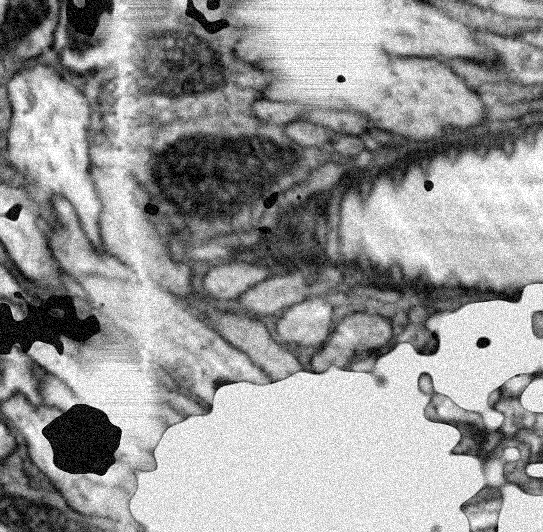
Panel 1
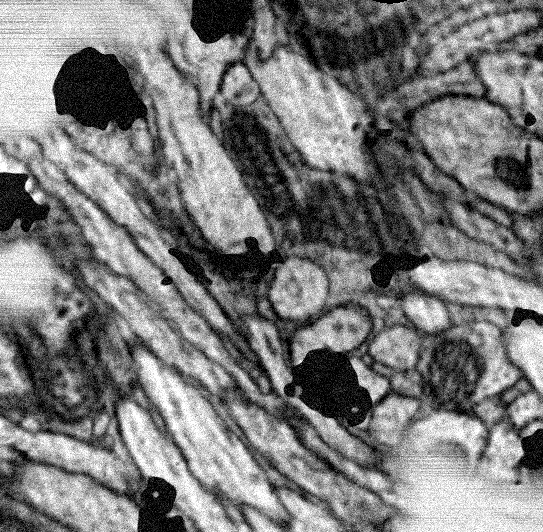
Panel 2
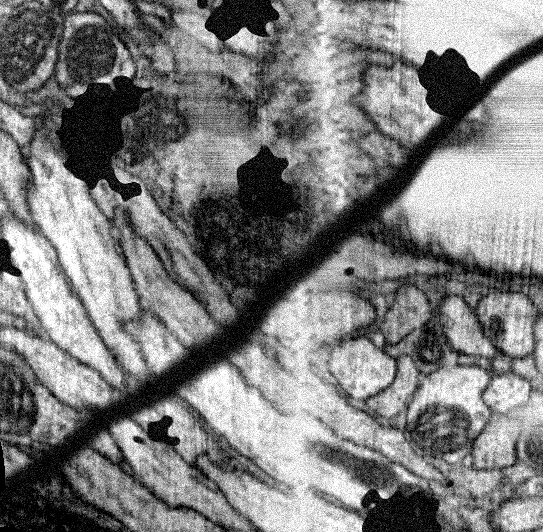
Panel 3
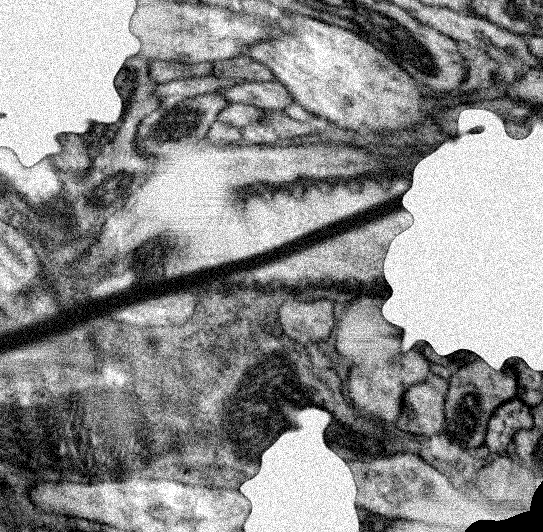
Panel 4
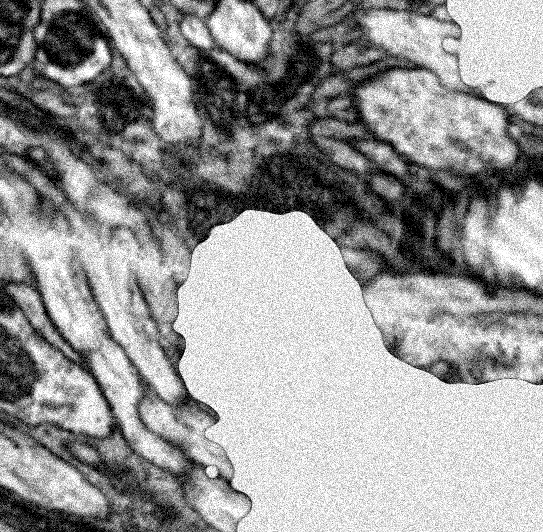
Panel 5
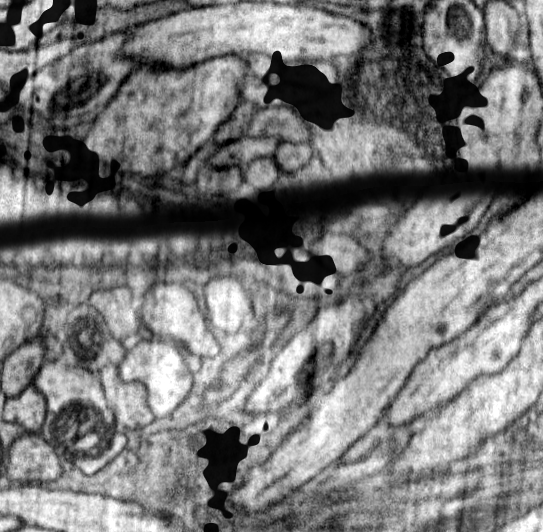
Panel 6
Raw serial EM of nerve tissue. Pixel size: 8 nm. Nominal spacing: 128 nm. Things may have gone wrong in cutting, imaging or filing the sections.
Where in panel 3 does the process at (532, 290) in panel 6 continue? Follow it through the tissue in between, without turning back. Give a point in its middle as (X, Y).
(166, 474)

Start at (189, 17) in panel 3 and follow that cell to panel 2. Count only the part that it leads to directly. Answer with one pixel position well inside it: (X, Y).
(238, 88)

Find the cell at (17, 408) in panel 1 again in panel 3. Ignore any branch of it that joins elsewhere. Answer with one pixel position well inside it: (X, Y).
(92, 477)

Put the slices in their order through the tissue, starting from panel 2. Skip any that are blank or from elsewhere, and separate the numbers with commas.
2, 5, 3, 1, 6, 4

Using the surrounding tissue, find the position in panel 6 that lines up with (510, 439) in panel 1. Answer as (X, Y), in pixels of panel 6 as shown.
(30, 430)

